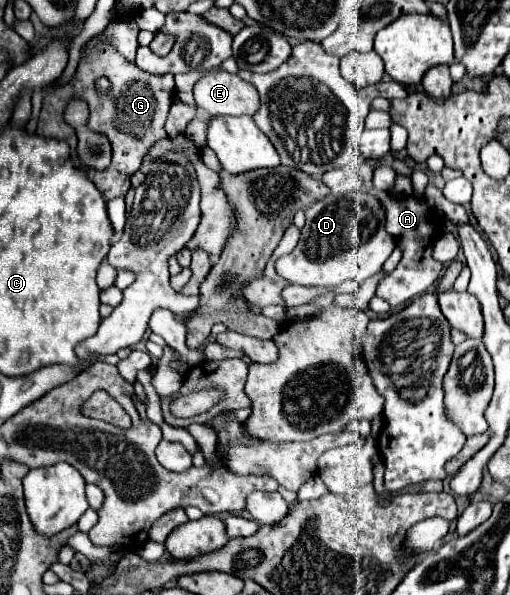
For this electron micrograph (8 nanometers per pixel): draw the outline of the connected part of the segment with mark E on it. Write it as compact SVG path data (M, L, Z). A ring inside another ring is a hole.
M217 69L209 71L195 85L195 103L211 117L255 115L259 109L259 93L239 75Z

